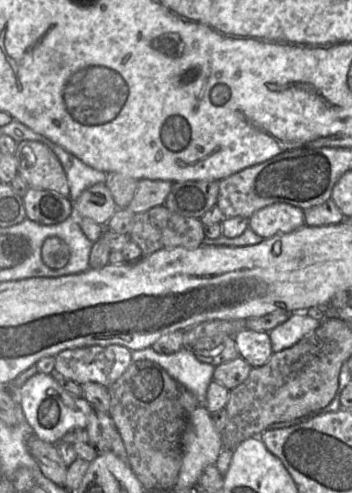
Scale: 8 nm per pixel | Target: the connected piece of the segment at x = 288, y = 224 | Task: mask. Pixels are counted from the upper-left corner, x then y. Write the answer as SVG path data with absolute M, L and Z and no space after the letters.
M278 202L265 206L252 214L248 227L262 238L289 233L305 224L302 208Z

